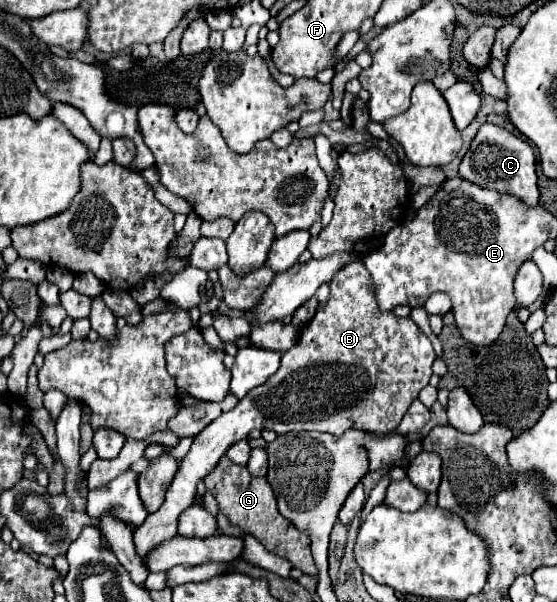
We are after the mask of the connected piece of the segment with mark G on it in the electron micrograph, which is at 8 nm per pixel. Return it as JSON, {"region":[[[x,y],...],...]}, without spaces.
{"region":[[[222,457],[218,461],[218,465],[204,477],[204,485],[216,497],[218,509],[220,509],[220,513],[224,513],[228,517],[230,525],[256,537],[268,551],[272,551],[278,557],[288,559],[292,563],[292,567],[300,569],[302,573],[312,575],[312,577],[318,573],[312,553],[310,553],[308,535],[294,529],[294,525],[278,513],[274,493],[264,477],[260,477],[260,479],[250,477],[246,467],[230,463],[226,457]]]}

